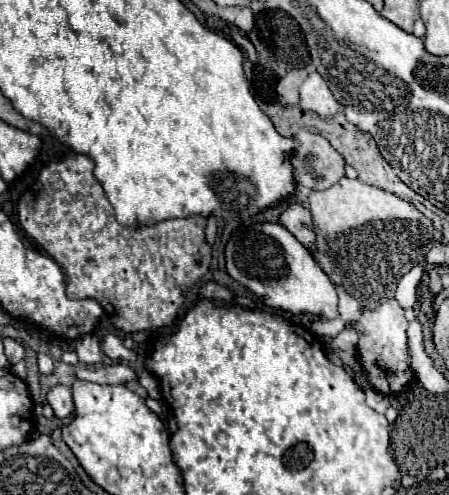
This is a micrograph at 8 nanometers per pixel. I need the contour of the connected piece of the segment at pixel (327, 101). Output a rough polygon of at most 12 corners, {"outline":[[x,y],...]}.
{"outline":[[310,73],[300,87],[300,107],[330,119],[340,111],[328,83]]}

